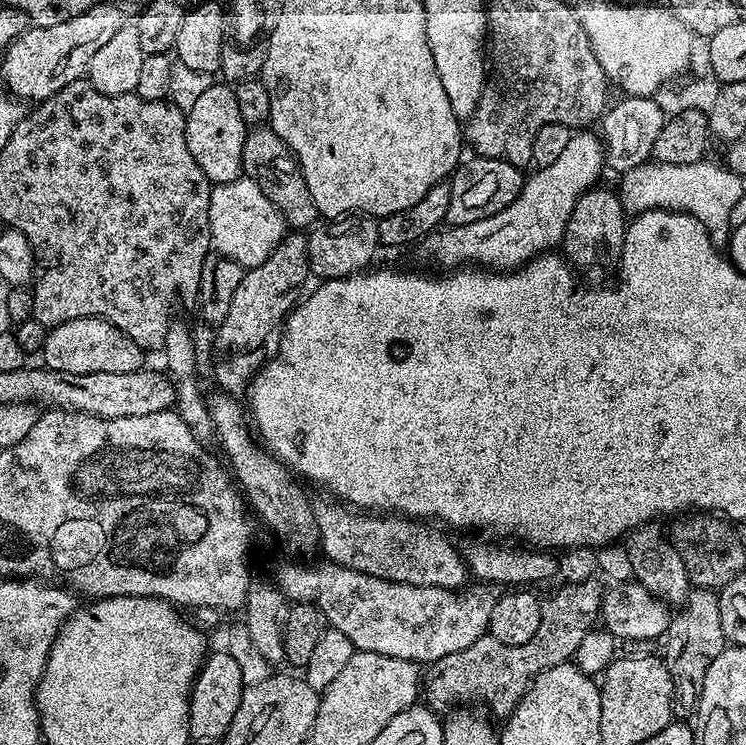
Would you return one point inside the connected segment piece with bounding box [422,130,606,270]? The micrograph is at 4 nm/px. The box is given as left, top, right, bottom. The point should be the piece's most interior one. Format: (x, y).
(536, 220)

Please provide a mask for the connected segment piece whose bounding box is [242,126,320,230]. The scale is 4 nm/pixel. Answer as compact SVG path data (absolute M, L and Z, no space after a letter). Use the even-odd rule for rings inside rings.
M256 126L249 131L242 146L242 166L243 175L255 180L262 194L274 202L278 214L282 214L289 229L308 230L317 223L320 211L318 206L314 206L314 198L310 198L310 186L306 186L306 178L300 173L300 163L273 128Z

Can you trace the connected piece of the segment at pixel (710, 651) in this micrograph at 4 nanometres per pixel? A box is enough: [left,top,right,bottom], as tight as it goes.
[662,588,726,721]

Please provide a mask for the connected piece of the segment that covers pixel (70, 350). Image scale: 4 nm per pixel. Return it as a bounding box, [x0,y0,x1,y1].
[43,316,145,374]

